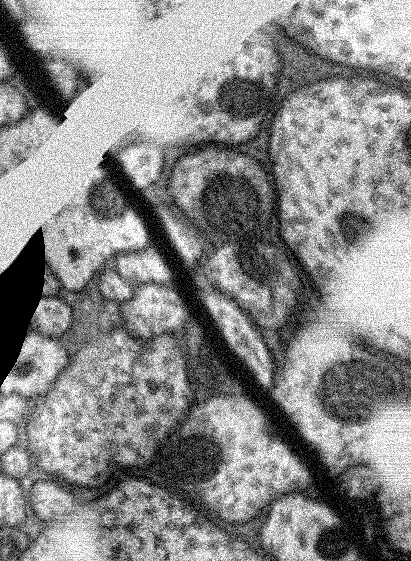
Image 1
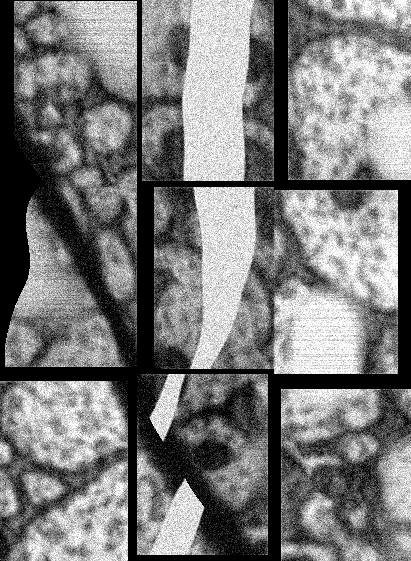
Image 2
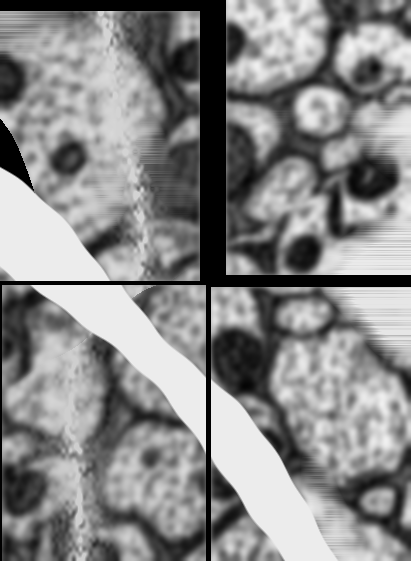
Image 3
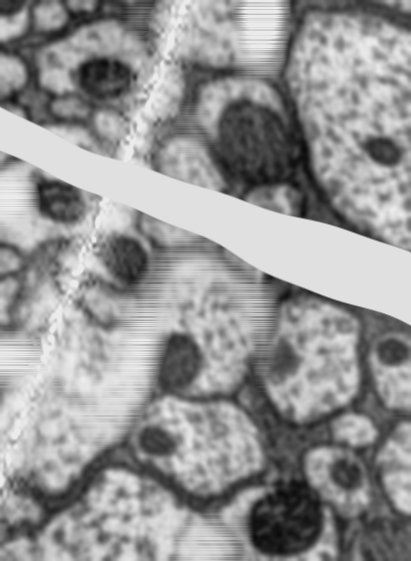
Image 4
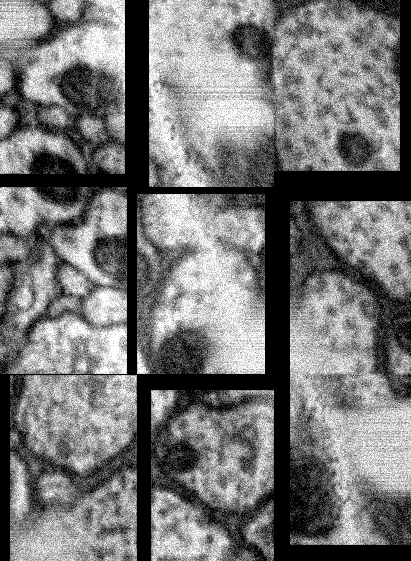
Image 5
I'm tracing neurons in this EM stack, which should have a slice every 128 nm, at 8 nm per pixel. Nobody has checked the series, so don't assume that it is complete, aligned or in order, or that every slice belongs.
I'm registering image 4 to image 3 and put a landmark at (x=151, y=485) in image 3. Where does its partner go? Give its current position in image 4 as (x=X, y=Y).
(x=219, y=454)

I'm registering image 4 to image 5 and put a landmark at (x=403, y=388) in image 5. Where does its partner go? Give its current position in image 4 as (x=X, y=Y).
(x=386, y=423)

